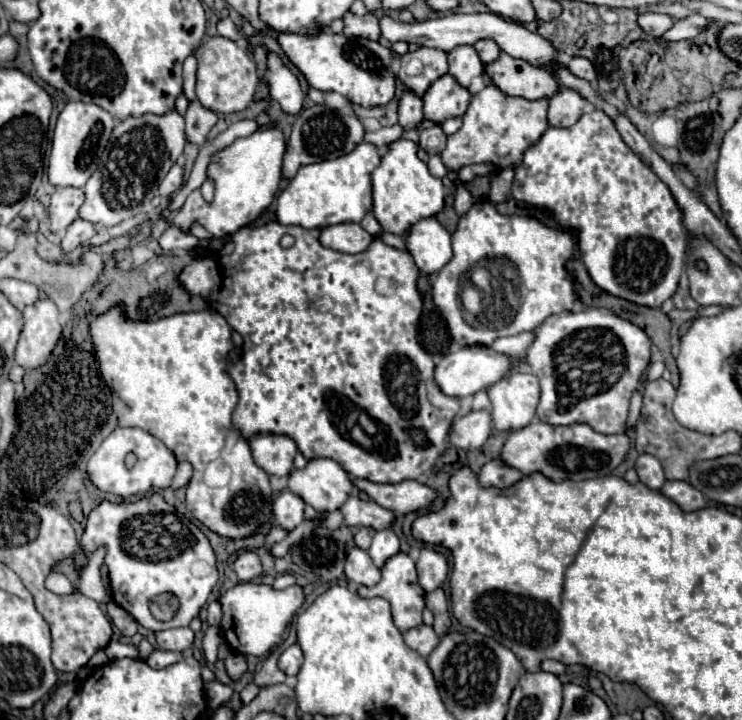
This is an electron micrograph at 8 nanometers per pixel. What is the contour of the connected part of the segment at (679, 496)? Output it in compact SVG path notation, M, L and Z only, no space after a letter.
M666 481L662 493L666 493L666 497L670 497L674 503L680 505L680 509L686 511L698 511L708 507L708 499L704 497L704 493L692 487L688 481Z

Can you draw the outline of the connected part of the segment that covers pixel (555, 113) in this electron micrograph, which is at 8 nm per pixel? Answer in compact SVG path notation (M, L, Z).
M562 87L552 99L550 99L550 111L548 111L548 125L550 127L570 127L574 125L583 114L595 111L596 108L580 93L574 93L572 89Z

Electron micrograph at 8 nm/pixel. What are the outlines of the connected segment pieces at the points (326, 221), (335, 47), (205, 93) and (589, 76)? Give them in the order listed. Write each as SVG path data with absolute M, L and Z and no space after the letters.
M362 143L352 153L332 161L304 165L280 191L276 201L276 219L282 225L328 227L338 223L360 223L372 209L372 181L370 175L378 167L380 155L374 145Z
M326 31L314 37L300 33L280 33L278 43L288 61L306 77L308 85L318 91L336 91L348 101L364 107L384 105L394 97L392 51L376 41Z
M210 37L196 49L198 75L196 75L196 97L214 113L234 113L248 107L258 87L258 69L254 59L238 43L226 37Z
M572 57L572 61L568 63L568 69L570 69L576 77L586 79L586 81L590 81L592 85L596 83L596 71L594 71L594 65L592 65L588 59L584 59L584 57Z

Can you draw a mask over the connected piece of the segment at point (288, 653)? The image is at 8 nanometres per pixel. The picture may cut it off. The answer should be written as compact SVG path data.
M290 645L286 651L282 651L280 659L278 659L278 667L280 671L284 671L286 675L296 675L300 671L304 657L302 657L302 649L298 645Z

